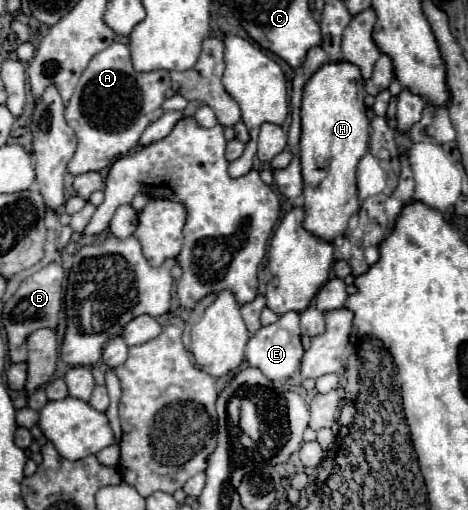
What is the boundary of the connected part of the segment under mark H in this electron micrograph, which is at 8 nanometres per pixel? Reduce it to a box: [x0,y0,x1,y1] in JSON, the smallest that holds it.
[301,62,369,240]

